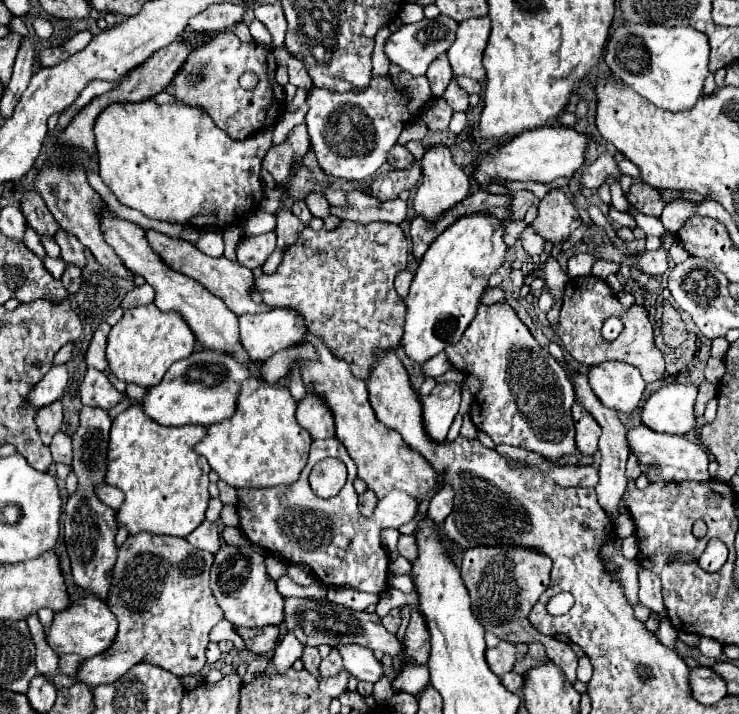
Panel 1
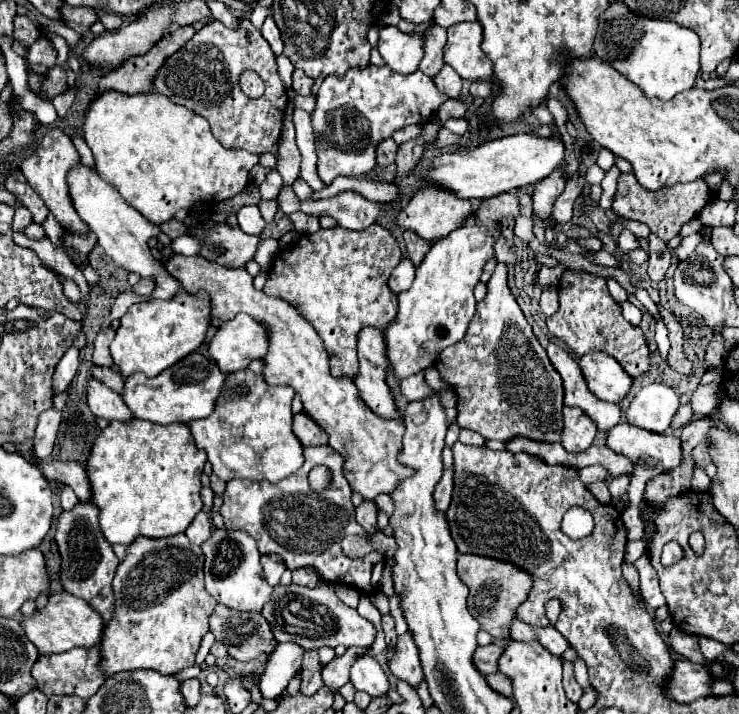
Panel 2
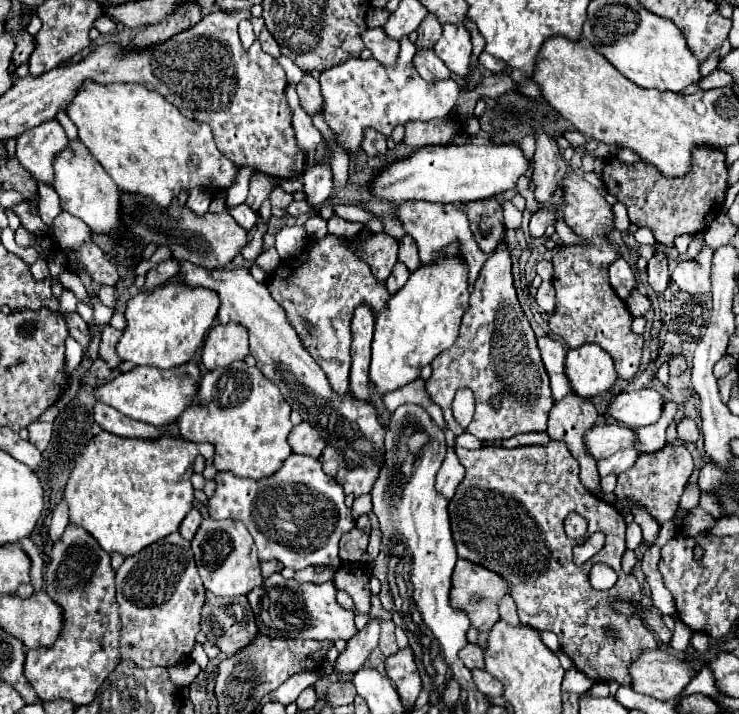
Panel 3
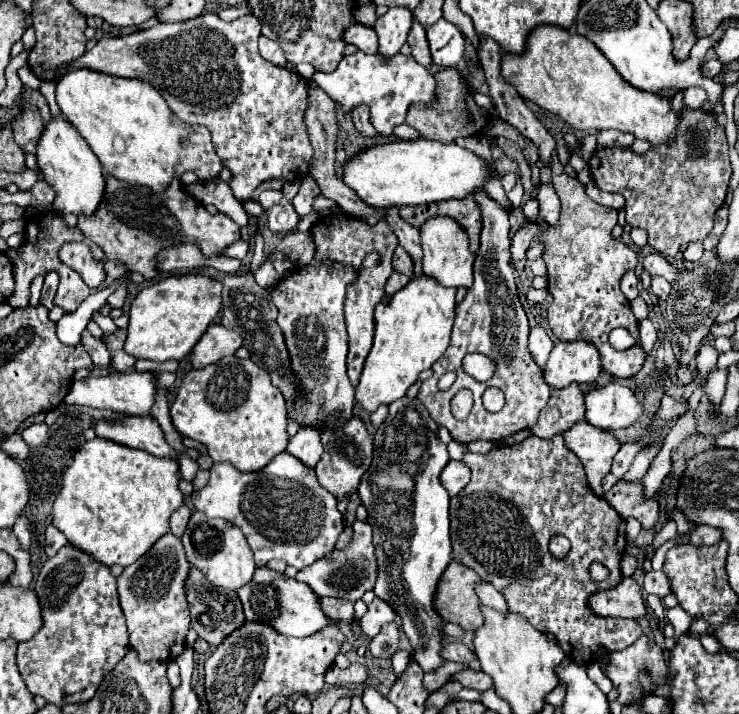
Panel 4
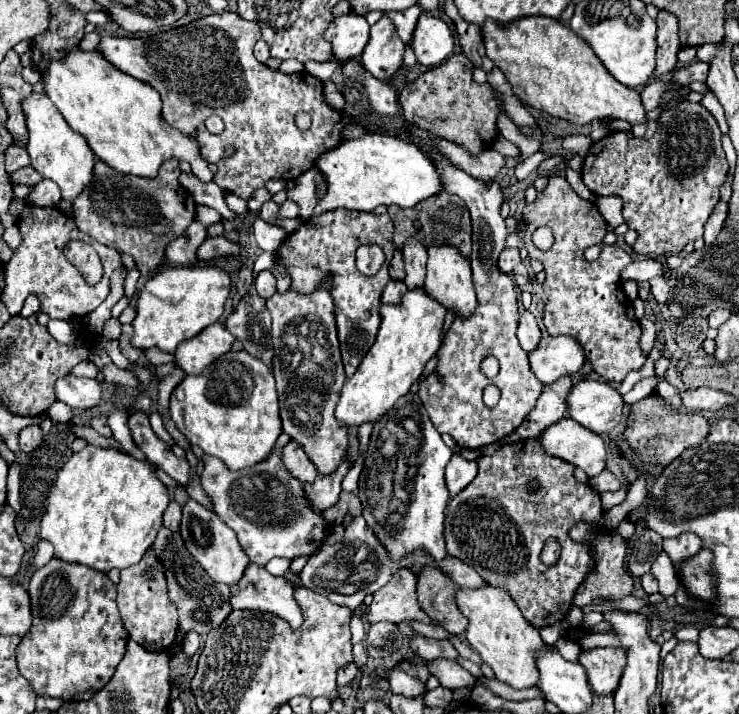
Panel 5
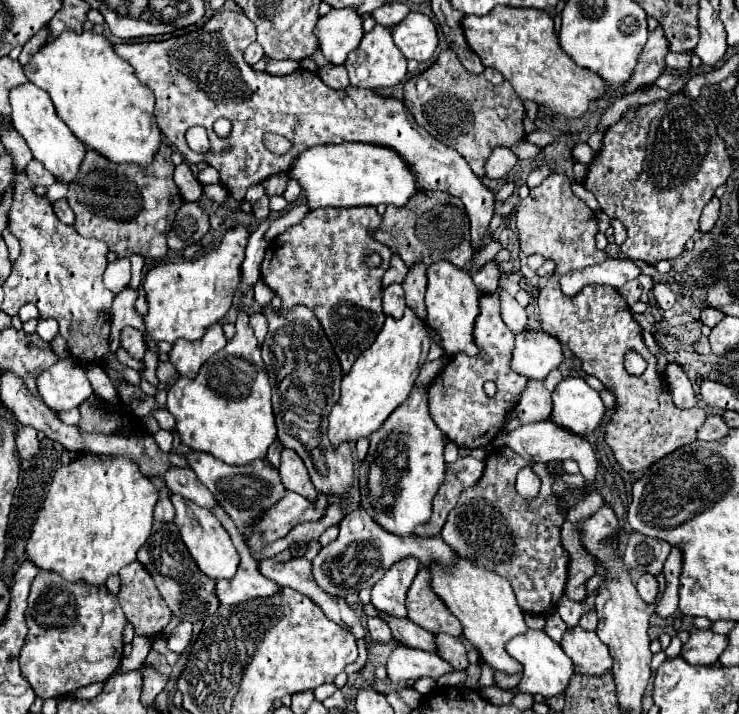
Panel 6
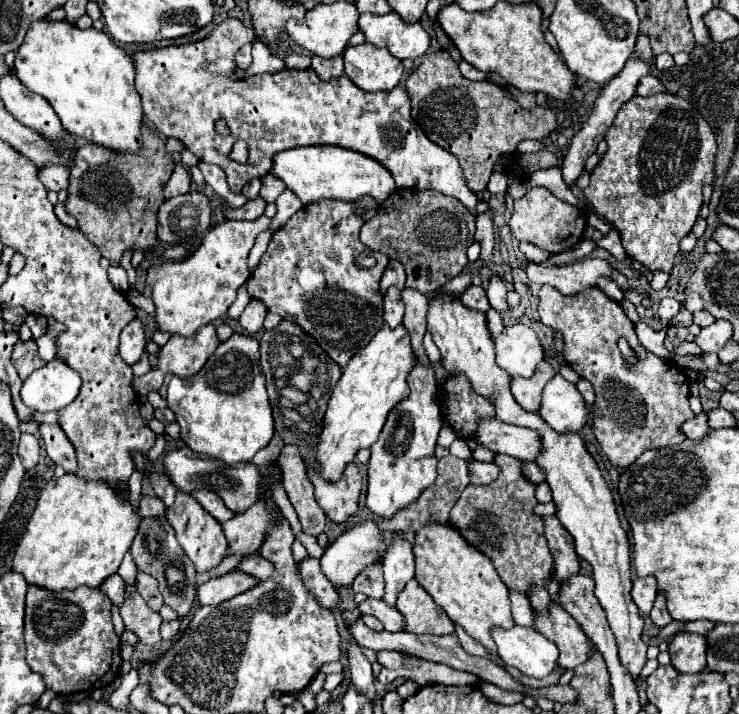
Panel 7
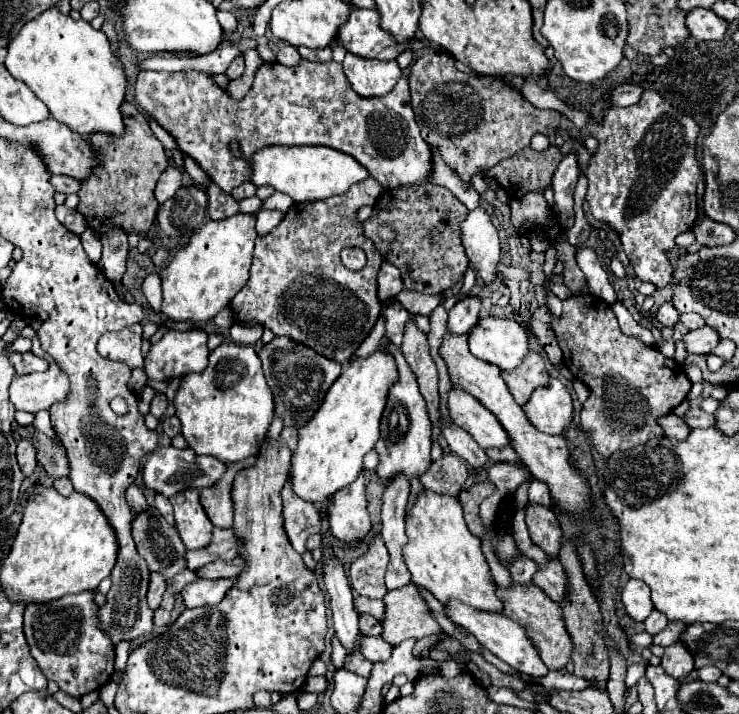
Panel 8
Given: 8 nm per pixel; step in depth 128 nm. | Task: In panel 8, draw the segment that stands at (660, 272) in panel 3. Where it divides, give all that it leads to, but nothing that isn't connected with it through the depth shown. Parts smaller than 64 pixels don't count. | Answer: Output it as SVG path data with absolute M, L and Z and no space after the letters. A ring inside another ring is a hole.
M666 302L666 304L662 304L660 306L660 310L658 310L658 314L656 314L656 318L658 318L658 322L662 324L662 326L674 326L676 322L678 322L678 310L670 304L670 302Z

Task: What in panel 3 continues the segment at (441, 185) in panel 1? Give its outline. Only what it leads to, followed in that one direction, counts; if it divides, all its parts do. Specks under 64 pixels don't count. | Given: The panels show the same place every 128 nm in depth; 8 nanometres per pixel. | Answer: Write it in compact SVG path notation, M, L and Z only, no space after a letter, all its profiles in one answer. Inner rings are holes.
M408 200L408 202L398 206L396 216L398 216L398 222L402 224L402 228L418 242L418 252L420 252L422 262L434 260L444 246L448 246L454 240L460 240L464 244L462 254L466 256L468 266L470 266L470 274L468 274L470 282L476 282L476 278L478 278L484 262L488 260L488 256L478 248L476 240L472 238L466 214L456 204L434 204L434 202L422 202L422 200ZM336 204L334 205L334 213L341 218L352 221L366 223L370 220L380 220L376 214L366 212L362 208L352 204Z

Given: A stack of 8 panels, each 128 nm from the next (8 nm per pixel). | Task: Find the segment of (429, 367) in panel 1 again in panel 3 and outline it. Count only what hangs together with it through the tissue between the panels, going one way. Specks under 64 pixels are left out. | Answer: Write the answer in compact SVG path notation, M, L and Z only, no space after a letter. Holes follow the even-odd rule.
M414 380L412 384L408 384L408 386L402 386L402 388L398 388L398 390L394 390L394 392L390 392L390 394L386 394L384 396L384 404L386 404L386 408L390 410L390 412L394 412L398 406L402 406L402 404L418 404L418 406L422 406L430 416L432 416L432 420L434 422L438 422L438 426L445 430L446 422L444 420L444 416L442 416L442 408L438 406L438 404L434 404L432 402L432 398L428 396L428 392L426 392L426 382L424 380Z

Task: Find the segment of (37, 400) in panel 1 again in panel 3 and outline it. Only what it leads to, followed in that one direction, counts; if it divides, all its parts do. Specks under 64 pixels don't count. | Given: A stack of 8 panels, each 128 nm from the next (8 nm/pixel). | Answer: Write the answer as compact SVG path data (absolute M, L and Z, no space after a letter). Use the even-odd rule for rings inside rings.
M68 336L66 338L66 368L64 368L66 376L72 376L74 368L82 362L82 354L84 354L84 348L72 336Z

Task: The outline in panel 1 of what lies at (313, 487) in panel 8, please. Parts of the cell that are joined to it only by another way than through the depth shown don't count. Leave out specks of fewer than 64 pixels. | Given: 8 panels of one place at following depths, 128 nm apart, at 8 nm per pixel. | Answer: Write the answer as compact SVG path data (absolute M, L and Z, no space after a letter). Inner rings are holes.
M486 212L460 216L430 244L404 298L408 312L402 346L414 362L426 362L462 338L476 316L480 296L488 288L488 276L504 264L506 252L504 224Z

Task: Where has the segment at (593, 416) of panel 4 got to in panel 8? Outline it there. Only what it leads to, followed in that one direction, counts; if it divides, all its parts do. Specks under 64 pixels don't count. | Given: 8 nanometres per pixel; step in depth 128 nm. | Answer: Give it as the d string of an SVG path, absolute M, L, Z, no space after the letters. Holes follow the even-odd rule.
M552 378L544 388L536 388L524 406L526 416L546 434L564 434L574 416L572 396L566 386Z

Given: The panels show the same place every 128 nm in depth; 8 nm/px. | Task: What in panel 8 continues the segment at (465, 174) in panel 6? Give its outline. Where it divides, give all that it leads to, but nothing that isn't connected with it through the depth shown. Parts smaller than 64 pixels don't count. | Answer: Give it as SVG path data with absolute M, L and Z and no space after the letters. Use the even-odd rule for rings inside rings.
M302 60L298 66L294 66L294 68L286 68L286 72L270 72L270 78L256 78L254 80L254 86L252 86L252 90L242 98L242 100L234 100L224 88L220 88L216 82L214 82L214 78L212 78L212 74L208 74L208 72L198 72L198 70L182 70L182 72L140 72L138 74L138 80L136 80L136 102L138 102L138 106L144 110L144 112L148 112L164 130L168 130L174 138L176 138L176 142L178 142L178 148L184 152L184 154L188 154L188 156L192 156L206 172L208 172L208 176L212 176L212 180L214 180L214 184L218 184L226 194L230 194L236 186L240 186L242 182L246 182L246 180L250 180L250 166L252 166L252 156L260 150L260 148L266 148L266 146L276 146L276 144L280 144L280 146L294 146L294 144L298 144L298 146L302 146L302 144L322 144L322 146L330 146L330 148L336 148L336 150L342 150L344 154L350 154L350 156L354 156L360 164L364 164L368 170L370 170L370 176L372 178L376 178L384 188L398 188L398 186L402 186L402 184L424 184L426 180L428 180L428 176L430 176L430 172L432 172L432 168L434 168L434 160L432 160L432 148L422 140L422 136L420 136L420 128L418 128L418 124L416 124L416 120L414 120L414 112L412 112L412 106L410 106L410 90L408 90L408 78L406 76L402 76L400 80L398 80L398 84L392 88L392 92L388 92L386 96L378 96L378 98L362 98L362 96L358 96L352 88L350 88L350 82L346 80L346 74L344 74L344 70L342 70L342 64L338 64L338 62L330 62L330 64L318 64L318 62L308 62L308 60ZM232 140L238 140L240 142L240 146L242 146L242 150L244 150L244 158L242 160L238 160L238 158L234 158L232 154L230 154L230 150L228 150L228 144L232 142Z

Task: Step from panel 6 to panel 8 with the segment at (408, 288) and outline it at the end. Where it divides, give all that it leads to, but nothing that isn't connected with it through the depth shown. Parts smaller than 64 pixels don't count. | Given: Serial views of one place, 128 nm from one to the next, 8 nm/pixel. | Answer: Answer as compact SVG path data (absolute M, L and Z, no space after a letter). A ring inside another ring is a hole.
M414 314L410 316L406 328L404 328L404 340L402 340L402 354L406 358L406 362L410 364L412 372L418 378L418 386L422 396L426 398L428 404L428 412L432 418L432 424L438 424L438 404L440 404L440 396L438 396L438 368L430 358L430 348L428 348L428 340L426 334L416 326L414 322Z

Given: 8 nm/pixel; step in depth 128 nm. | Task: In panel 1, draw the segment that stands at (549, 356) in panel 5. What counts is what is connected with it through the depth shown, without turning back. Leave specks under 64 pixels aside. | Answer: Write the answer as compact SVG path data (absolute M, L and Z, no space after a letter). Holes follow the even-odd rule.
M604 362L590 368L588 382L604 406L626 416L640 412L646 382L638 368L622 362Z

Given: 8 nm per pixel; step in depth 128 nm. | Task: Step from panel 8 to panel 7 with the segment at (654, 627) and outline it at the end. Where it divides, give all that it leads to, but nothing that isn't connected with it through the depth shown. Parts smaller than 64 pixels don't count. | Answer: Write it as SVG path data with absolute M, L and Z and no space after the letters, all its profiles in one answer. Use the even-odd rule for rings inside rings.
M660 594L660 596L656 598L654 608L652 608L652 612L650 612L650 618L652 618L652 622L654 622L656 626L666 626L666 624L672 622L672 616L670 616L670 612L668 612L668 608L666 608L666 596L664 596L664 594Z

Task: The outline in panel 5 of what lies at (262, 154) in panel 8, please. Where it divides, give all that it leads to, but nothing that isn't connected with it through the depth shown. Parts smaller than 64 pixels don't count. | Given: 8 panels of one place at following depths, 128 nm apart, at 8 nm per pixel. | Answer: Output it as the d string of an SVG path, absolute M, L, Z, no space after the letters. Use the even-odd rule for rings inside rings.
M364 134L358 140L342 142L318 158L318 168L328 180L328 192L312 216L336 208L372 212L380 204L414 208L414 204L444 192L440 170L424 150L418 144L386 134Z

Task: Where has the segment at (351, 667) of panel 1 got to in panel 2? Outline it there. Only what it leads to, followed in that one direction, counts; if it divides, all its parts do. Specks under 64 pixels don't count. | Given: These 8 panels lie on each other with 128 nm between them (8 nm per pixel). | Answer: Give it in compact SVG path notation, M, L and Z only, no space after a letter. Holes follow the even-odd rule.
M360 654L356 658L356 662L352 664L350 682L356 690L364 690L370 696L384 696L390 688L386 672L370 654Z

